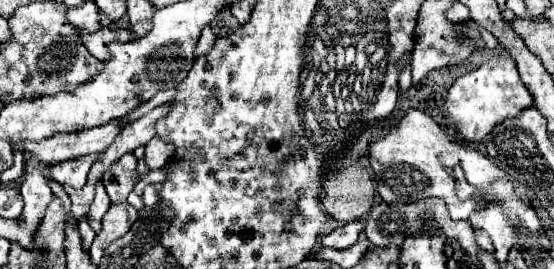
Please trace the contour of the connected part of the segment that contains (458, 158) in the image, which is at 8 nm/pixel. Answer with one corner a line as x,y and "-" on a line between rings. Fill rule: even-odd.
408,110
400,124
384,138
378,138
370,146
370,164
374,168
374,180
378,184
378,192
384,202
410,200
420,202
424,198
442,198
448,208
452,220
468,220
470,214
478,210
486,210
490,206
490,190
496,180
510,180
514,184
514,194
524,200
524,204
532,206
532,194
524,184
520,184
512,174
496,166
492,160
482,156
478,150
472,150
466,144
458,144
452,140
428,114
422,110
-
454,166
462,166
466,180
480,192
474,198
460,200
454,192

